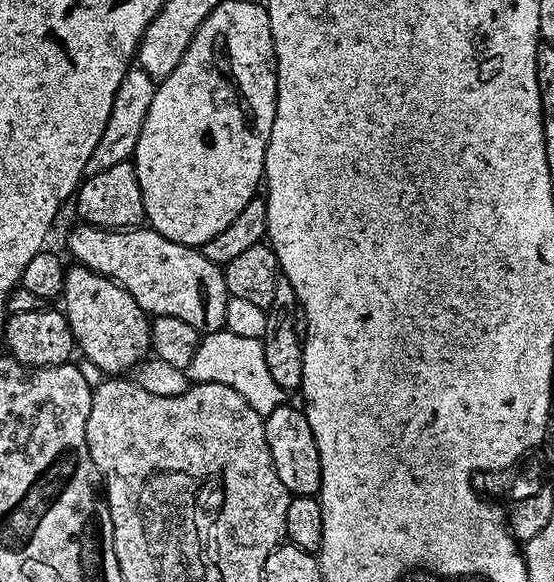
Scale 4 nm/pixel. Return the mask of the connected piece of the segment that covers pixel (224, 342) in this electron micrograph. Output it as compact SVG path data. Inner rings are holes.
M225 327L205 334L199 340L185 370L192 383L224 383L224 387L232 387L232 391L246 400L248 407L252 407L252 411L259 413L263 419L284 404L288 397L287 390L282 389L280 383L275 383L268 372L261 340L234 335Z

